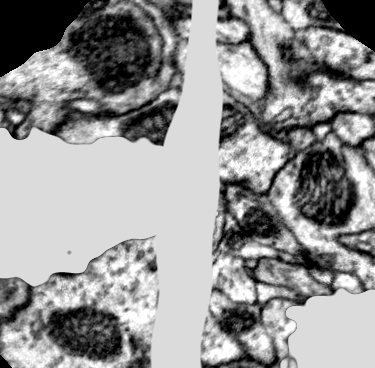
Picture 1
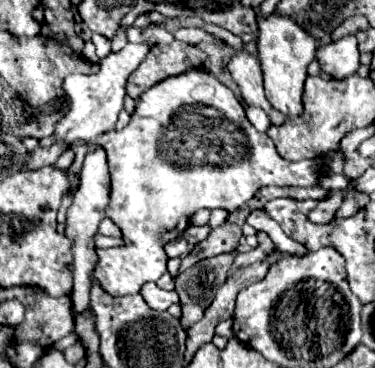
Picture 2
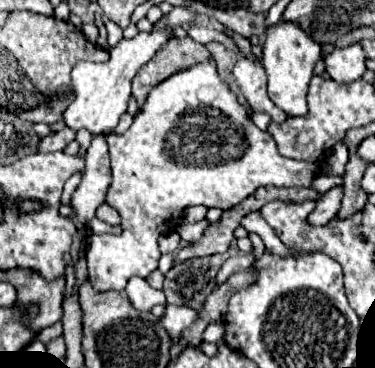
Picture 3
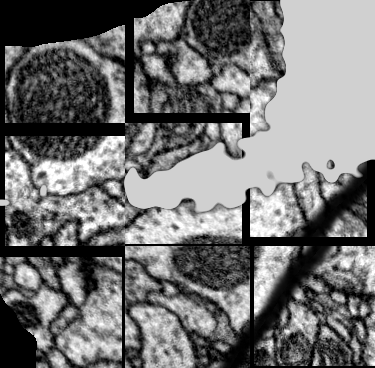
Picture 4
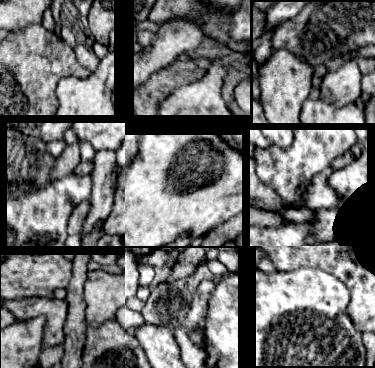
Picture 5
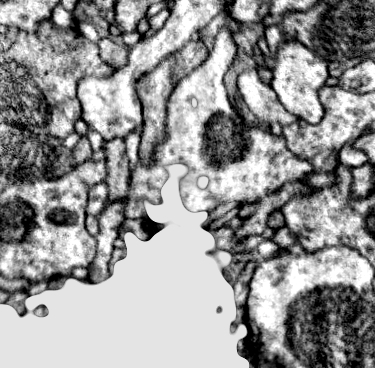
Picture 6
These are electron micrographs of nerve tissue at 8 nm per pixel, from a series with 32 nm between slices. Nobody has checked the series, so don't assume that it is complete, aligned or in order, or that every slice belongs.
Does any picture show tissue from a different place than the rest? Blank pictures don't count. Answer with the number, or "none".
1

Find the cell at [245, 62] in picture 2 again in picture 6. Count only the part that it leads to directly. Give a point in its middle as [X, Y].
[262, 99]

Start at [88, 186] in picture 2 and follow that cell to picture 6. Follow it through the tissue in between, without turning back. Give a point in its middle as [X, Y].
[119, 173]

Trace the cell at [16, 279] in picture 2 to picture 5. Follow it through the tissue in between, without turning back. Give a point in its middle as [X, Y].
[14, 259]

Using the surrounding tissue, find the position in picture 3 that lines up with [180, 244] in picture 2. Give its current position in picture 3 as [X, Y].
[173, 239]

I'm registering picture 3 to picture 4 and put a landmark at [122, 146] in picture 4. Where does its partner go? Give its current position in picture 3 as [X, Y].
[256, 283]

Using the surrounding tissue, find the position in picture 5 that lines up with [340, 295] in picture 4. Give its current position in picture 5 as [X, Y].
[65, 36]

